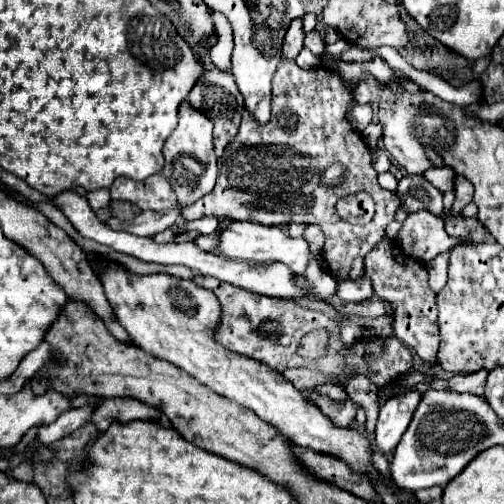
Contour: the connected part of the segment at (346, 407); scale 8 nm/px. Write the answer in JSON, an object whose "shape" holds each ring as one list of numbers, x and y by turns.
{"shape":[[303,391,303,395,307,399,311,399,317,407,321,407,321,413,325,413,337,427,349,427,355,421,357,409,361,407,361,405,357,405,353,401,337,403,337,401,331,401,329,397,321,397,321,395,313,393,313,391]]}

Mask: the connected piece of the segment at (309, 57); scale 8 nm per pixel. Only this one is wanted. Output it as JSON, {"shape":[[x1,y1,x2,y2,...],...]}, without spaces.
{"shape":[[303,49,299,55,297,55,297,65,301,67,301,69,317,69,317,67,321,67,321,59,319,57,315,57,309,49]]}

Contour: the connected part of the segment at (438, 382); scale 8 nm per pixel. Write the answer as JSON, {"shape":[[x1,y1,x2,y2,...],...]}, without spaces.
{"shape":[[481,369,473,375,453,375,449,379,433,379,431,385,433,385,433,389,449,389,451,387,451,391,469,391,473,395,483,397,485,377,487,377,487,371]]}

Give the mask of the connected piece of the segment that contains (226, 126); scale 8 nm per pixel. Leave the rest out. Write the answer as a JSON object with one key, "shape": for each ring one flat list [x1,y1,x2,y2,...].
{"shape":[[217,69,205,71,205,73,197,79,195,87,191,89,187,101,193,103,193,107,197,107,201,113,205,113,205,115,213,121,213,125,215,125,215,129,213,129,215,153,221,155,223,149,227,147,227,143,237,135,237,131,239,131,239,121,241,121,241,113,243,113,243,109,245,109,245,103,243,103,239,91,237,91,237,83,235,83,233,75,231,75,231,73,221,73,221,71,217,71]]}

